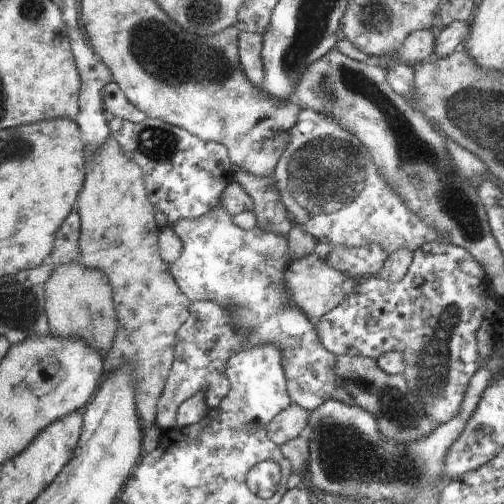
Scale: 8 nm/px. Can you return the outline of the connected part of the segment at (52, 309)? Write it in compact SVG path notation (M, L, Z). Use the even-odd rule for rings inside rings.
M78 261L55 265L45 284L45 313L49 332L57 337L84 339L91 347L106 355L119 330L117 311L113 304L113 287L101 270Z

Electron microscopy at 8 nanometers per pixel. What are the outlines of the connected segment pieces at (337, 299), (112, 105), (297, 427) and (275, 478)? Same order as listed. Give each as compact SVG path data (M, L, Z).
M315 253L307 257L292 260L284 271L287 288L287 300L297 306L309 321L316 322L321 316L336 308L356 288L359 280L328 266Z
M112 81L103 88L101 97L108 117L116 117L131 123L141 123L148 117L146 113L132 104L120 86Z
M297 404L282 409L267 425L267 433L279 447L296 438L307 427L309 412Z
M273 460L256 463L247 474L248 488L261 499L269 499L281 479L281 468Z

